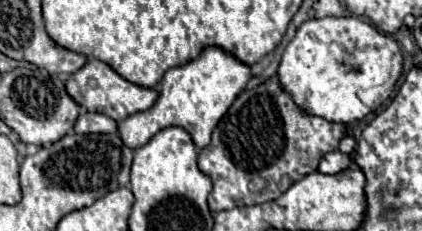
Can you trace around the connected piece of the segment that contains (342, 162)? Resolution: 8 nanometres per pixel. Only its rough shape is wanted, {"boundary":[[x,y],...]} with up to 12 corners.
{"boundary":[[332,151],[322,157],[320,173],[340,173],[352,165],[350,155]]}

